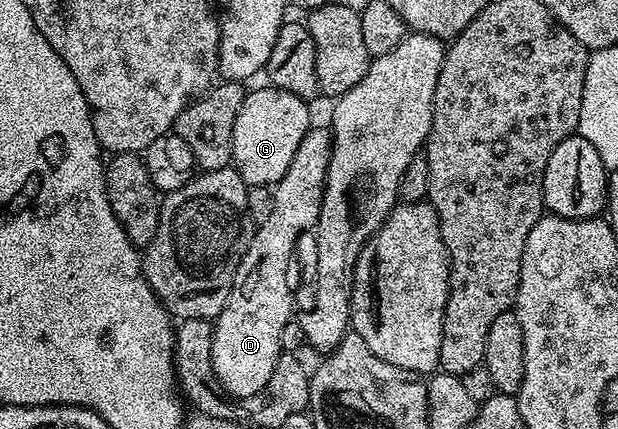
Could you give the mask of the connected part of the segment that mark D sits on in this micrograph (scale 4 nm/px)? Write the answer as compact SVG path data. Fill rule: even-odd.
M314 125L299 140L299 148L295 148L295 156L287 168L287 172L272 187L273 207L271 216L263 220L252 231L249 247L235 272L235 280L229 287L227 304L223 312L211 326L209 355L213 357L213 371L224 388L226 394L235 398L255 396L271 380L271 372L275 372L275 364L281 359L281 337L283 327L294 317L293 290L289 287L289 265L293 262L293 249L297 246L301 234L316 227L319 220L319 208L325 191L325 177L329 167L329 157L333 151L331 134L328 129Z

